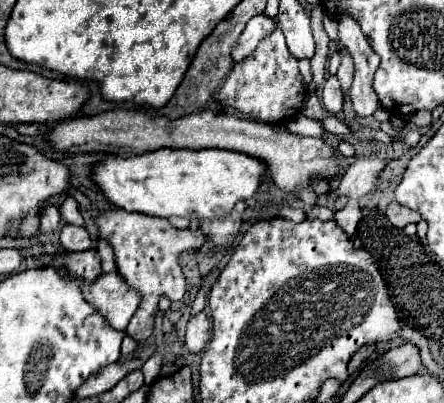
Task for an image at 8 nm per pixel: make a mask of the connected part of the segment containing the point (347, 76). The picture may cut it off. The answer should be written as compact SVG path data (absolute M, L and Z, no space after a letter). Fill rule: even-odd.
M338 44L338 48L342 48L342 64L338 68L338 80L340 80L340 86L342 86L342 92L348 94L350 86L352 86L352 80L354 80L354 62L350 58L350 54L344 50L344 46Z

